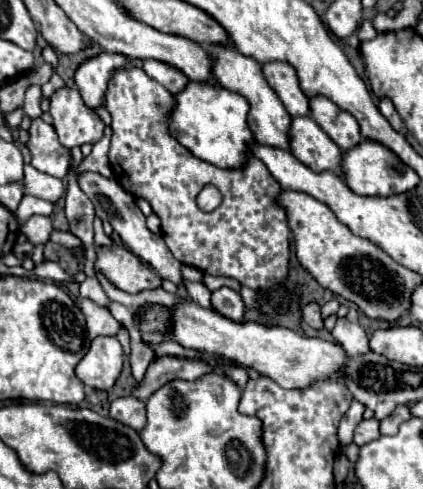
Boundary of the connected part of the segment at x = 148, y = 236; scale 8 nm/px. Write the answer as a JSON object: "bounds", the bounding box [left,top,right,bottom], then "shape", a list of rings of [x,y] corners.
{"bounds":[78,171,182,285],"shape":[[[84,171],[78,175],[78,185],[80,189],[86,193],[86,197],[94,203],[94,209],[96,209],[96,215],[100,219],[108,219],[114,227],[114,231],[120,235],[122,243],[134,253],[138,255],[142,261],[146,261],[152,269],[156,269],[156,273],[164,279],[170,279],[172,283],[176,285],[182,285],[182,273],[180,273],[180,261],[174,259],[174,255],[168,251],[164,239],[160,235],[154,235],[146,229],[146,217],[142,215],[142,211],[138,209],[134,197],[124,191],[116,179],[106,179],[102,177],[100,173],[92,173],[92,171]]]}

